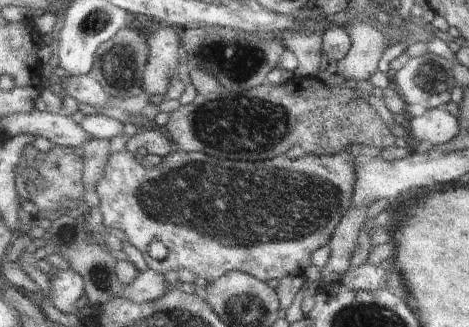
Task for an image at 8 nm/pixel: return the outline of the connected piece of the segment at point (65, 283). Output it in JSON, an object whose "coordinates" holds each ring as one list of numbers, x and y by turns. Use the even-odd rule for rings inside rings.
{"coordinates":[[73,269,60,270,55,277,51,277,52,287,46,298,54,303,60,311,73,311,76,301,85,294,84,278]]}

